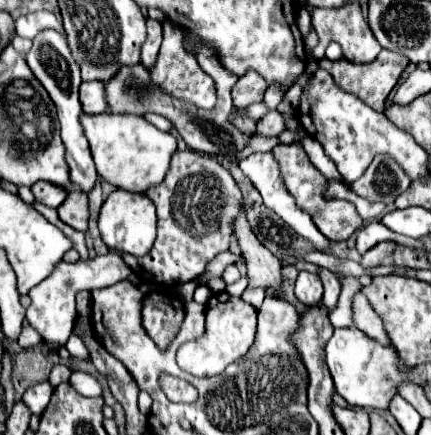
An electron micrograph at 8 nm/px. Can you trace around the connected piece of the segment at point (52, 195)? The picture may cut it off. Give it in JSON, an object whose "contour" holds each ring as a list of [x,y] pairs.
{"contour":[[[38,181],[30,189],[32,189],[36,201],[40,201],[40,203],[44,203],[48,207],[60,207],[60,203],[68,195],[68,193],[64,193],[64,189],[60,189],[60,185],[48,185],[46,181]]]}

